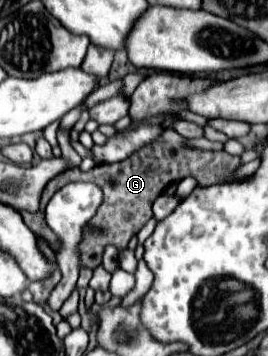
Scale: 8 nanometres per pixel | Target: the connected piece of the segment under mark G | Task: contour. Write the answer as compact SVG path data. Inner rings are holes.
M164 130L160 138L156 138L152 144L140 148L134 152L130 158L114 164L98 164L92 170L84 172L80 168L70 168L54 176L40 198L40 210L38 212L20 212L24 216L24 222L42 238L50 242L54 248L56 240L48 224L44 222L44 208L48 200L58 192L62 186L68 182L94 182L96 186L102 188L104 192L104 202L100 204L94 220L92 220L92 230L88 230L86 240L82 242L82 266L96 268L102 262L102 252L106 244L114 244L116 248L124 248L128 240L152 218L152 204L160 192L164 192L170 184L182 180L184 176L194 176L198 180L198 186L208 186L208 184L218 184L226 182L232 178L232 172L240 166L238 156L230 156L226 152L204 152L204 150L188 150L182 146L184 138L180 138L174 130ZM110 178L110 186L108 186Z

